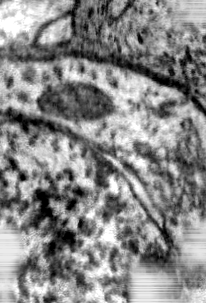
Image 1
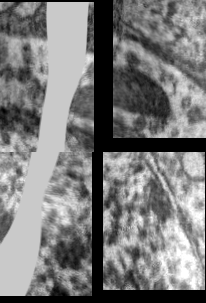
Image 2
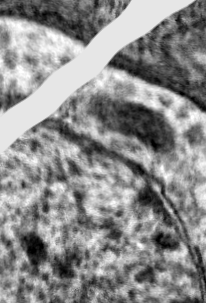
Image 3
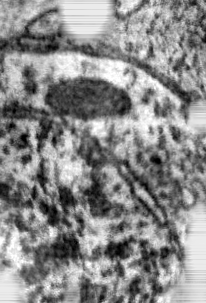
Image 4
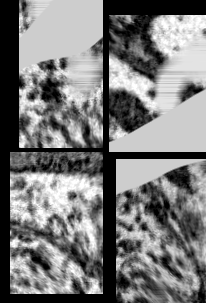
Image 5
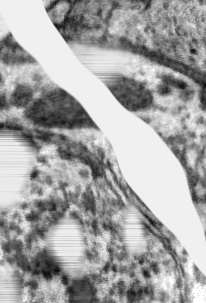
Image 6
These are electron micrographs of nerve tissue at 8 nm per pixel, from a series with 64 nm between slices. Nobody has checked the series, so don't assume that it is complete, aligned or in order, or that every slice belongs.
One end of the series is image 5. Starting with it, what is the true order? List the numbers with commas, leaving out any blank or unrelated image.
5, 3, 2, 6, 4, 1

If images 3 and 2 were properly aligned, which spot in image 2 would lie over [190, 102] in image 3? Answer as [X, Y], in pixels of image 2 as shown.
[193, 84]

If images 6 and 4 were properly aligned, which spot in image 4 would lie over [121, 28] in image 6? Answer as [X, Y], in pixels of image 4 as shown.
[113, 38]

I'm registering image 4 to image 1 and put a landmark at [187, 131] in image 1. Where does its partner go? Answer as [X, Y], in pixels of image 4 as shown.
[189, 135]

